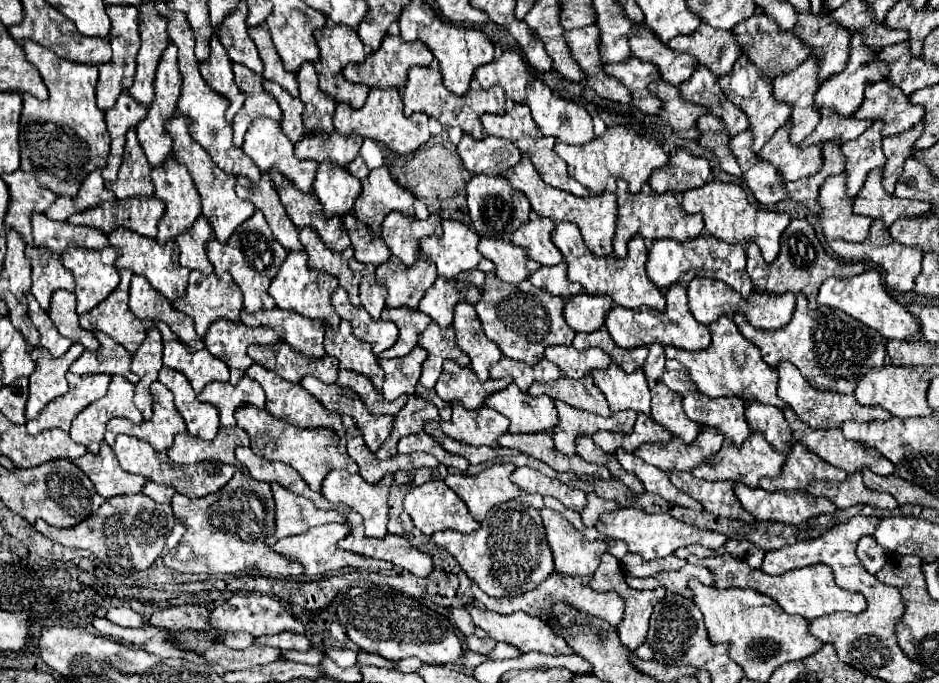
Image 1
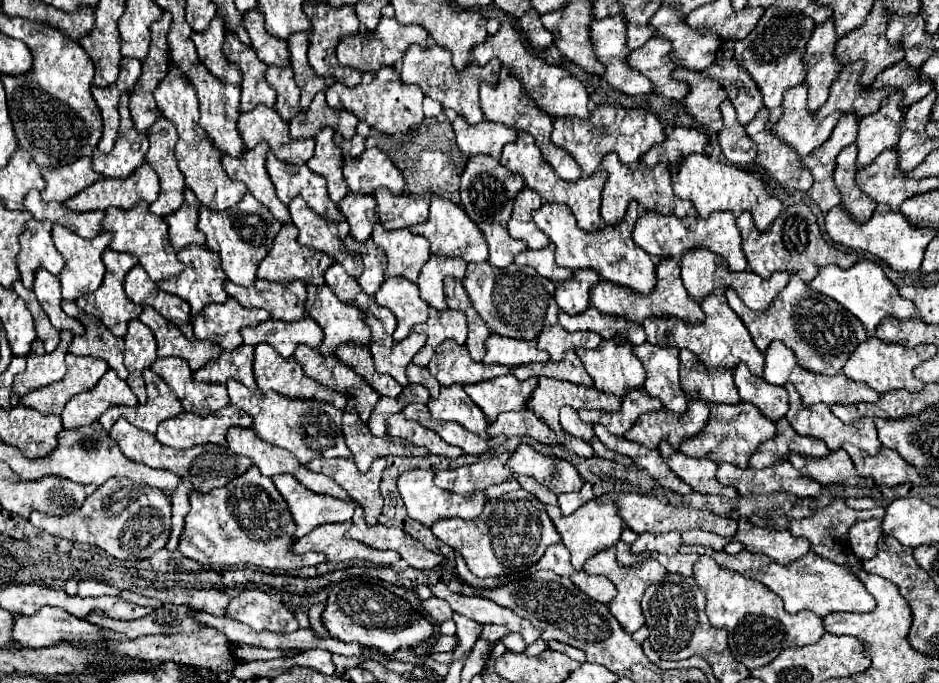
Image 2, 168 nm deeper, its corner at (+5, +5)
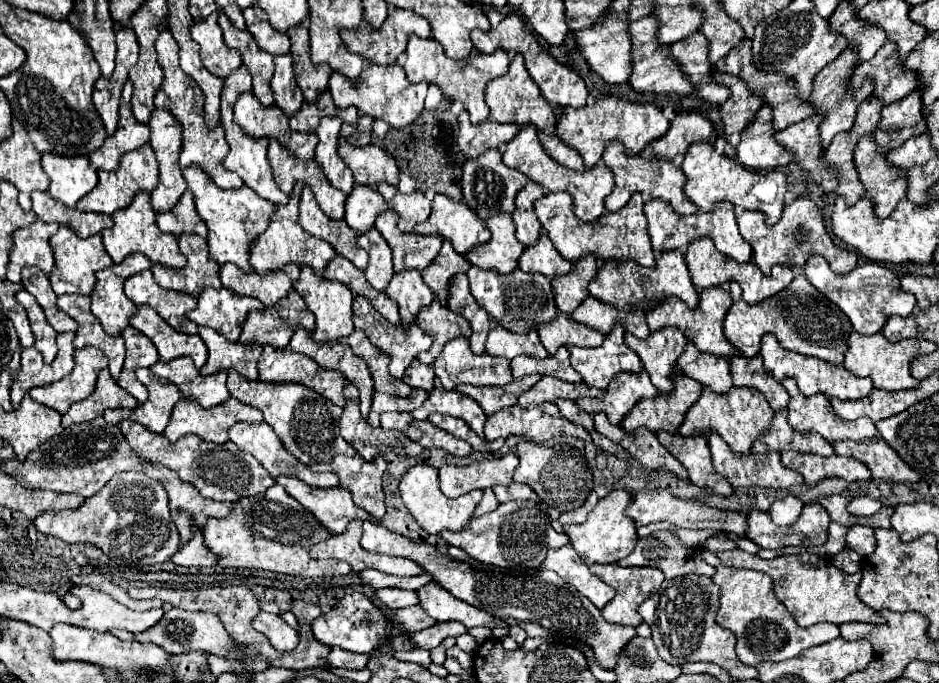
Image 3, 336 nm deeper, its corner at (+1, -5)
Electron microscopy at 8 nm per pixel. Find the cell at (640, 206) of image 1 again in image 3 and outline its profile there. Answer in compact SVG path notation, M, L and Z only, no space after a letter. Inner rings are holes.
M620 142L608 144L602 160L614 172L614 178L616 178L616 186L614 186L612 194L606 196L606 200L604 200L604 206L608 212L618 212L620 208L624 208L626 202L636 192L640 192L644 198L650 198L650 200L664 200L666 204L670 204L676 210L676 214L682 214L682 216L690 216L690 214L698 212L696 206L692 206L692 202L688 202L684 192L682 192L686 176L680 168L674 166L674 162L656 160L656 158L642 158L642 156L634 156L634 158L626 156L624 146Z

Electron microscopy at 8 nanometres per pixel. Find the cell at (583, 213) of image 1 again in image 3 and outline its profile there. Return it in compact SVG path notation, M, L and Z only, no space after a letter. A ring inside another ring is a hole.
M524 126L516 138L512 142L508 142L506 152L502 156L504 164L508 168L520 170L522 174L526 174L532 182L538 182L544 192L568 192L572 194L574 200L574 214L582 220L582 222L594 222L596 218L600 218L604 214L604 198L614 190L614 174L610 168L606 168L604 164L598 164L596 168L584 170L584 172L574 172L568 170L560 164L556 164L540 146L538 136L536 136L536 128L534 126Z

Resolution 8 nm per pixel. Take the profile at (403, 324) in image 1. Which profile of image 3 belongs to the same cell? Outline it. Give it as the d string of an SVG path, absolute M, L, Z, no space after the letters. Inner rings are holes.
M410 270L404 274L394 274L386 288L386 294L394 302L398 302L404 328L412 326L416 322L416 314L424 306L430 306L434 300L432 290L428 290L428 286L424 286L422 276L416 270Z

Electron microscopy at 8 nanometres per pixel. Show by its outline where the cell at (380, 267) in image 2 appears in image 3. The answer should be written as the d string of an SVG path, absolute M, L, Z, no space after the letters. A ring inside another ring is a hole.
M372 228L370 232L358 236L358 246L362 246L364 250L368 250L370 260L368 260L368 268L364 270L366 280L370 282L370 286L374 290L384 292L394 270L392 270L392 250L386 244L386 240L380 236L380 232L376 228Z

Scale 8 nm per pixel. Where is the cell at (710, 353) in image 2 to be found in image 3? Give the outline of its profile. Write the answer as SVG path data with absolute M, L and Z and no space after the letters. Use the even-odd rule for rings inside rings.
M712 286L700 294L700 302L698 302L696 310L686 308L684 302L680 302L678 298L668 298L660 306L656 306L652 312L648 312L646 322L648 322L650 330L662 330L664 326L676 326L678 330L684 330L684 336L688 338L688 342L692 340L692 344L696 348L700 348L700 352L712 354L716 358L734 358L734 356L740 356L740 350L736 350L736 346L732 346L732 342L728 342L722 332L724 316L730 310L730 306L732 306L730 292L720 286Z

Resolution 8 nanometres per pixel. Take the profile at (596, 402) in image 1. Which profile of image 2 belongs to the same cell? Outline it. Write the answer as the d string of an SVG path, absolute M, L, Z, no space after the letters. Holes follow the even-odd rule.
M568 350L564 354L564 360L560 362L538 362L538 364L522 364L512 368L512 374L518 376L520 380L528 376L548 376L548 378L558 378L558 380L568 380L574 384L592 384L592 378L588 376L586 368L580 364L580 358L576 356L574 350Z

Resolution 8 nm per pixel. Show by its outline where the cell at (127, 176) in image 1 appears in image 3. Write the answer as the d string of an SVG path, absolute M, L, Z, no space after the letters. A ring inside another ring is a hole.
M128 80L122 90L122 102L120 102L120 122L116 134L108 136L104 146L98 148L90 156L90 164L94 170L118 170L120 168L120 158L126 152L132 152L150 140L150 130L146 124L136 122L130 112L130 96L132 96L132 82Z

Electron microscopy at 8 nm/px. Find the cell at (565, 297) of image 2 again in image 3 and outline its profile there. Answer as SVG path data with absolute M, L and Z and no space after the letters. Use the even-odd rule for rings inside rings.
M586 256L572 268L574 270L570 274L550 280L556 306L564 314L572 314L572 310L576 310L576 306L580 306L588 296L588 282L598 274L598 260L594 256Z

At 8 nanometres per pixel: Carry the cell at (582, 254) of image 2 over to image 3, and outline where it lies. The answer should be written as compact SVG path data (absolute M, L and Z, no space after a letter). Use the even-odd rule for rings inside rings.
M552 192L542 196L536 202L536 216L546 232L546 236L552 240L560 256L572 264L582 260L588 254L594 254L598 260L632 260L642 266L656 266L656 258L650 246L650 238L646 232L646 218L642 212L642 196L634 194L628 204L620 212L606 212L596 222L582 222L576 218L572 210L572 196L566 192Z

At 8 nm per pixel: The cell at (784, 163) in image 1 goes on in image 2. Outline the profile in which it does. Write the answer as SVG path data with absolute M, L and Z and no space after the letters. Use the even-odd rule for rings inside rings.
M798 84L784 92L784 114L774 124L774 132L794 150L800 158L808 156L814 148L824 144L832 134L842 112L832 112L828 118L816 120L812 112L808 112L808 84Z

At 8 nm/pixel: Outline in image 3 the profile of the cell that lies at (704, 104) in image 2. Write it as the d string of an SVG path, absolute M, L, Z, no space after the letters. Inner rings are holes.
M714 70L712 78L718 84L730 88L730 98L724 104L720 104L718 110L720 110L720 118L724 124L724 138L728 144L736 146L740 142L740 132L754 118L754 114L762 106L762 102L736 76L718 74Z

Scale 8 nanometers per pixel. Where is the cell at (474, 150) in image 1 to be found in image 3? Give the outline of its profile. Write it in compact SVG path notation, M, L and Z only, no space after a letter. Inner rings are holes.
M466 110L460 112L458 122L460 122L458 146L464 152L464 156L470 160L484 154L484 150L506 146L520 132L518 124L496 124L490 120L486 120L484 124L472 126Z

